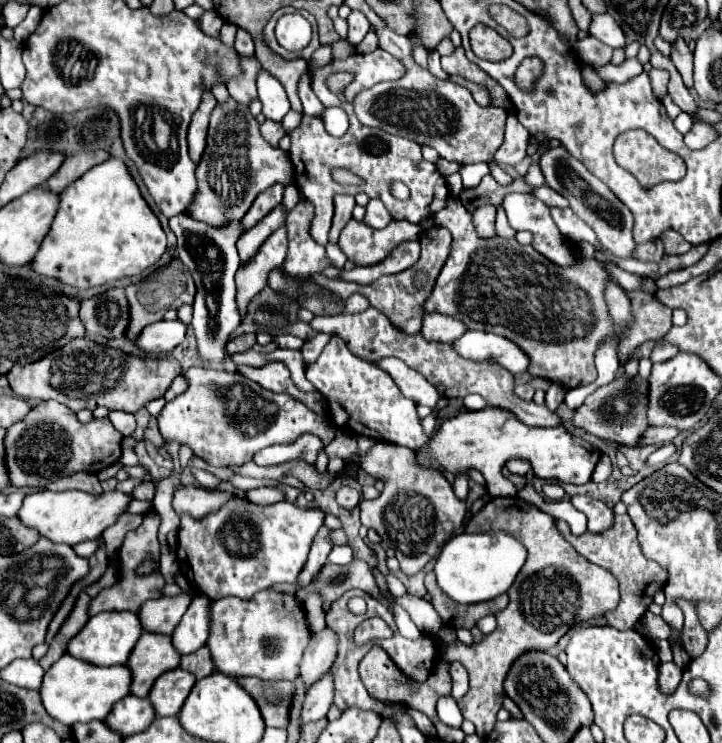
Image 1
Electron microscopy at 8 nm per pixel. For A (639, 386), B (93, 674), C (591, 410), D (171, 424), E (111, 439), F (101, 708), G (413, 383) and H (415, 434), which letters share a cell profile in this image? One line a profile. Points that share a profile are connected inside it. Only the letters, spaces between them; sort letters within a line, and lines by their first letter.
A C
B F
D
E
G
H

